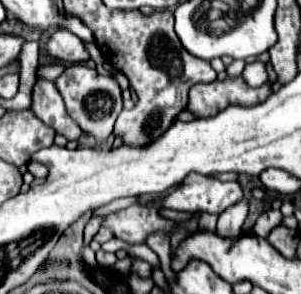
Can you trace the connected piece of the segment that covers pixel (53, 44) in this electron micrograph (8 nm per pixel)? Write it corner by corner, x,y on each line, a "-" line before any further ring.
54,31
46,43
42,43
42,53
66,63
84,63
90,59
84,41
80,41
70,31

